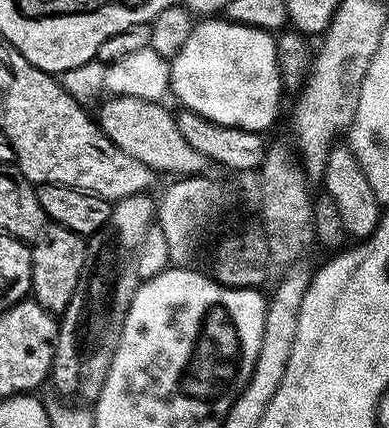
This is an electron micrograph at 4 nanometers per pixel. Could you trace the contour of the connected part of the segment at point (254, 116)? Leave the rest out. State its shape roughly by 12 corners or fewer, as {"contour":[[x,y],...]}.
{"contour":[[203,20],[173,58],[179,106],[267,132],[275,38]]}

